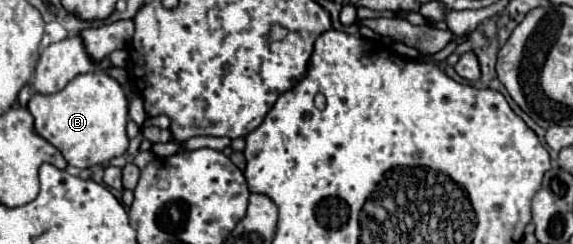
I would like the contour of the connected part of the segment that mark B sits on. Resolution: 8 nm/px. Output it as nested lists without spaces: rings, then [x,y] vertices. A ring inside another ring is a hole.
[[[107,72],[81,74],[57,94],[33,94],[29,112],[35,118],[37,134],[49,140],[71,166],[81,170],[91,168],[127,152],[129,138],[125,126],[129,120],[129,102],[125,88]]]

